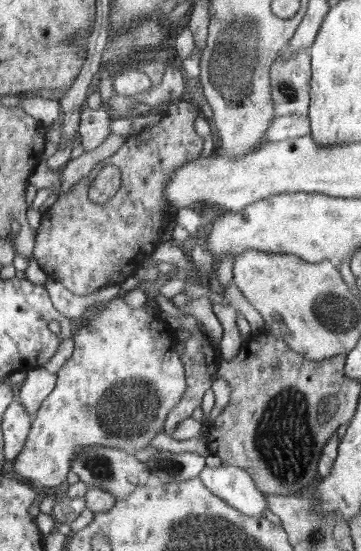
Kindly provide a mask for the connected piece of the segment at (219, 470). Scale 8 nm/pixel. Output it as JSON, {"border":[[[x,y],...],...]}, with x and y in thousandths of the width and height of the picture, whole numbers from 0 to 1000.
{"border":[[[607,846],[598,851],[571,848],[560,855],[557,869],[590,893],[593,898],[626,907],[643,920],[659,922],[670,931],[704,938],[729,938],[731,927],[742,927],[742,904],[701,873],[701,868],[681,853],[651,846]]]}

